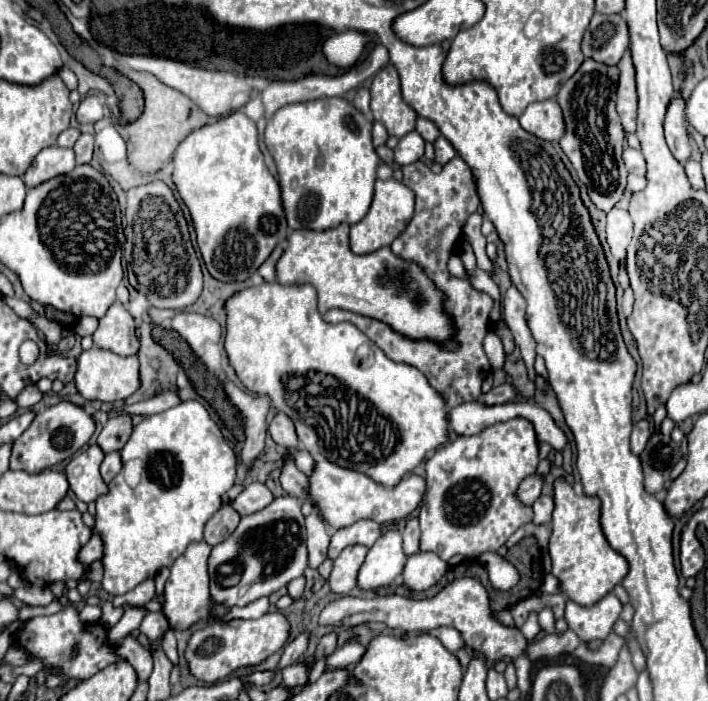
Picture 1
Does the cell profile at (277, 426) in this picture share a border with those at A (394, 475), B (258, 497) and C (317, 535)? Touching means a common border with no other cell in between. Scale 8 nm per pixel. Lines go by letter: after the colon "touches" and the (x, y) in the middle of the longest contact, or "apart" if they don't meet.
A: touches (293, 425)
B: apart
C: apart

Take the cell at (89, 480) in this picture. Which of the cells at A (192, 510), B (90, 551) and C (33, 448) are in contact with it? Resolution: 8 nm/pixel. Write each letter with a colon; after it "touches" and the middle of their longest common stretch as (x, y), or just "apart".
A: touches (104, 494)
B: apart
C: touches (76, 453)

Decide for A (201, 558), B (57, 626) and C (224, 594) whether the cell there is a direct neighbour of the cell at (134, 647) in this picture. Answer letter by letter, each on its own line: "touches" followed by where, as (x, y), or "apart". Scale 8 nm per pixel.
A: apart
B: touches (115, 653)
C: apart

